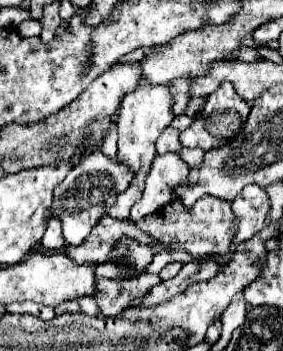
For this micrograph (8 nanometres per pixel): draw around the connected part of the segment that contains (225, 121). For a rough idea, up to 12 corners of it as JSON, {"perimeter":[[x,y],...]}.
{"perimeter":[[230,82],[208,94],[184,148],[218,148],[242,130],[250,104]]}

